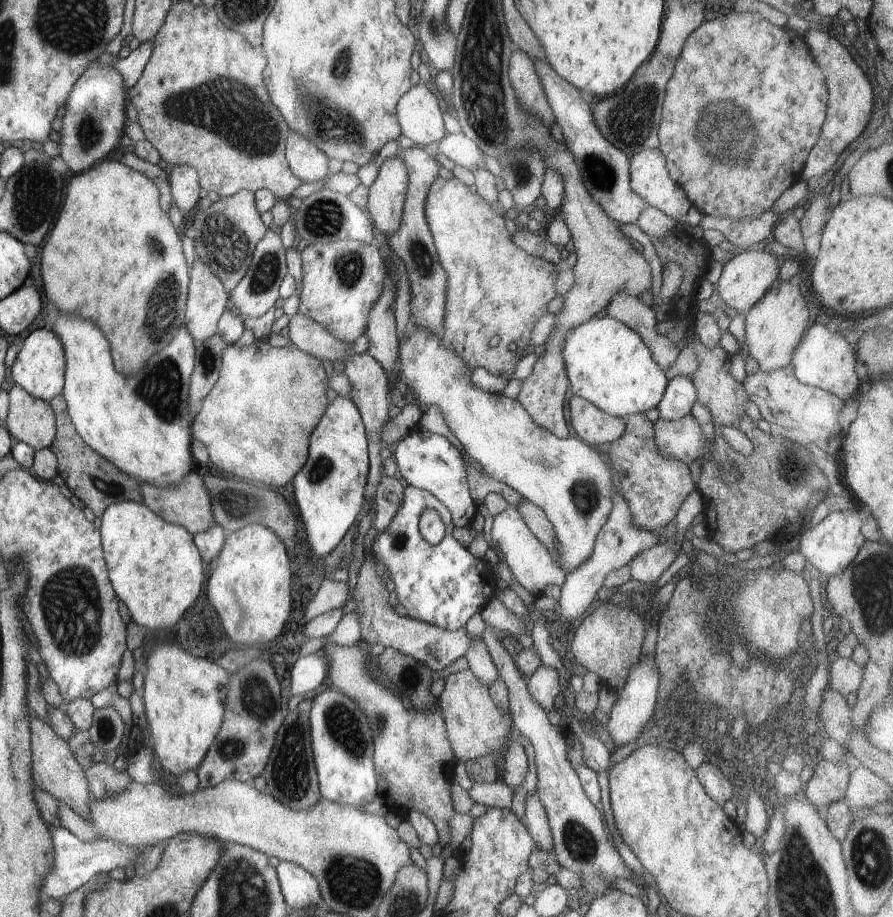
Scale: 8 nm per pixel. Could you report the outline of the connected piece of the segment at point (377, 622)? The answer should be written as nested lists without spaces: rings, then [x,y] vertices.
[[[373,527],[365,532],[362,546],[364,557],[358,570],[356,584],[350,597],[355,599],[354,613],[358,614],[361,641],[367,645],[381,643],[384,648],[394,648],[407,656],[425,664],[437,676],[441,669],[449,666],[456,658],[464,656],[472,644],[472,638],[466,633],[466,628],[460,626],[454,631],[448,631],[426,622],[404,616],[398,608],[393,608],[387,601],[388,591],[381,577],[377,576],[376,560],[371,548],[374,547],[376,530]]]

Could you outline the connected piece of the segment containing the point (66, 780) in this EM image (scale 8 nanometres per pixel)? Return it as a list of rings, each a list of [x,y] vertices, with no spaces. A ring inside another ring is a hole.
[[[27,709],[28,721],[30,722],[30,760],[33,768],[31,768],[31,778],[35,782],[35,786],[44,790],[48,795],[51,795],[56,801],[65,803],[77,816],[85,820],[90,818],[89,799],[92,797],[88,787],[84,769],[76,763],[75,757],[71,754],[66,740],[63,740],[55,731],[42,720],[39,720],[34,714]]]

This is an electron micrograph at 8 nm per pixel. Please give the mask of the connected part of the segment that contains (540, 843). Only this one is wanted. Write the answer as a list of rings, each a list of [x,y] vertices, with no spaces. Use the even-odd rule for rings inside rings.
[[[535,792],[527,795],[524,806],[525,828],[533,839],[536,848],[549,852],[552,849],[552,834],[548,825],[546,812],[543,810]]]

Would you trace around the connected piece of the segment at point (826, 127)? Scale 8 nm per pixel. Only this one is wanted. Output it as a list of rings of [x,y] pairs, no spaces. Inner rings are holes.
[[[820,30],[805,31],[802,37],[804,43],[809,46],[809,52],[815,58],[815,64],[825,74],[826,87],[829,92],[825,120],[822,122],[817,142],[811,147],[800,172],[800,180],[806,181],[813,176],[819,177],[832,168],[837,156],[867,126],[873,106],[873,90],[865,74],[861,72],[861,68],[853,62],[847,49],[835,37]]]

